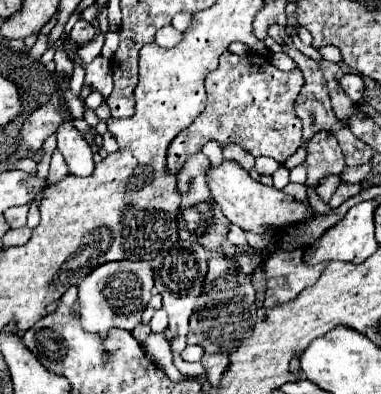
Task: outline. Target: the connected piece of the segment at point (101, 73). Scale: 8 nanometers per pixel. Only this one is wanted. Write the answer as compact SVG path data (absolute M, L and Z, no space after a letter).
M66 50L70 60L80 64L85 69L85 80L83 86L93 86L101 95L104 101L113 90L113 78L111 61L102 55L97 56L92 62L83 64L77 53L70 55Z

